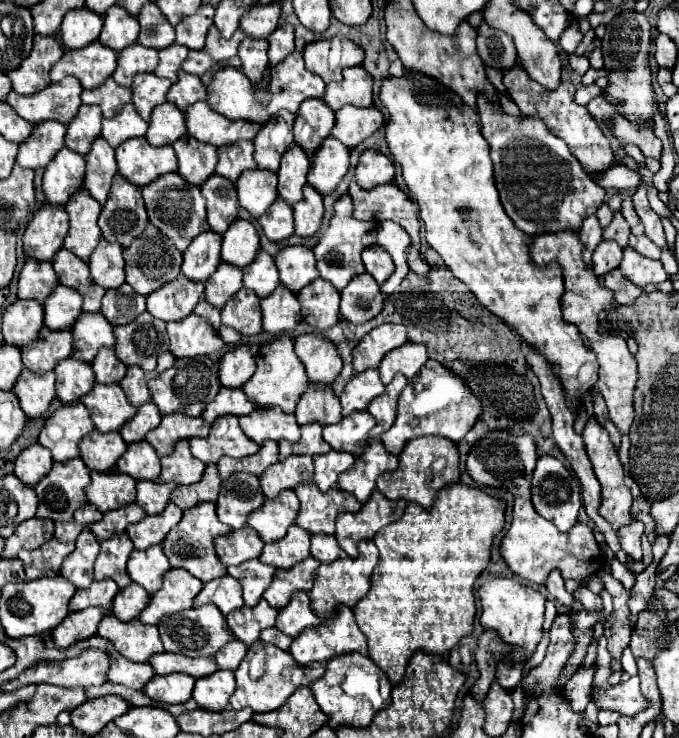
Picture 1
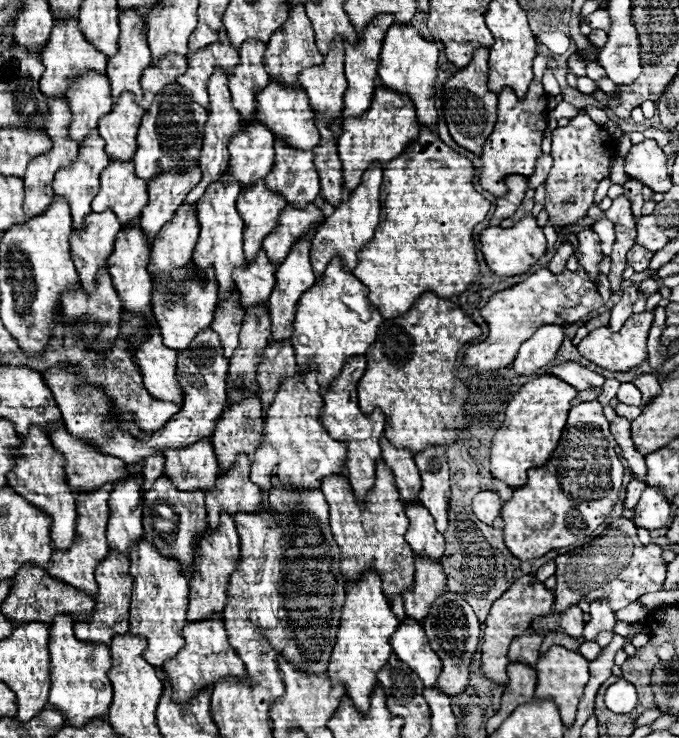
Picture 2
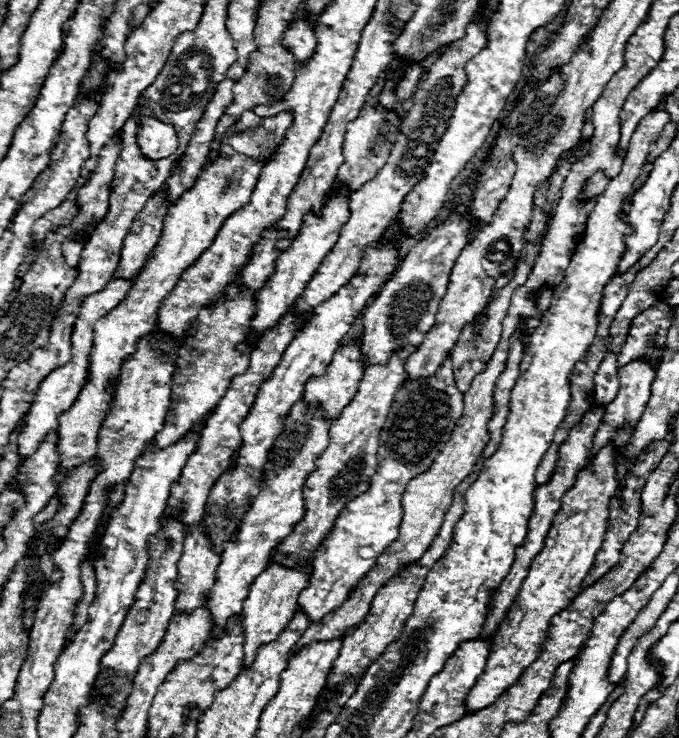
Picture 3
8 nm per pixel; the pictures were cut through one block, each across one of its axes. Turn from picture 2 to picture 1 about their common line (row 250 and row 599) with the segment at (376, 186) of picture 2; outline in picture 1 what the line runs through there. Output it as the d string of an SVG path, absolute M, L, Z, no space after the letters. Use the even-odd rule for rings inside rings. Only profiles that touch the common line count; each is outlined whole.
M366 540L366 542L358 544L358 550L360 550L358 558L342 556L342 558L334 560L332 564L320 564L316 568L316 580L314 580L312 592L308 592L308 596L310 596L310 602L312 602L312 610L316 612L318 618L322 618L322 620L332 618L336 614L338 604L354 606L360 598L364 598L368 594L370 576L372 576L376 562L378 562L378 548L374 546L372 540Z

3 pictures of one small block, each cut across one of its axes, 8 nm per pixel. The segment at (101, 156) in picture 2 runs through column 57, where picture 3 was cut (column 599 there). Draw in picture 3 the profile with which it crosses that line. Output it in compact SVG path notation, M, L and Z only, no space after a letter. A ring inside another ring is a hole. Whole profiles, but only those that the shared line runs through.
M598 172L598 174L592 176L592 180L586 184L584 196L598 196L598 194L602 194L604 188L608 186L608 182L610 182L610 180L608 180L602 172Z

